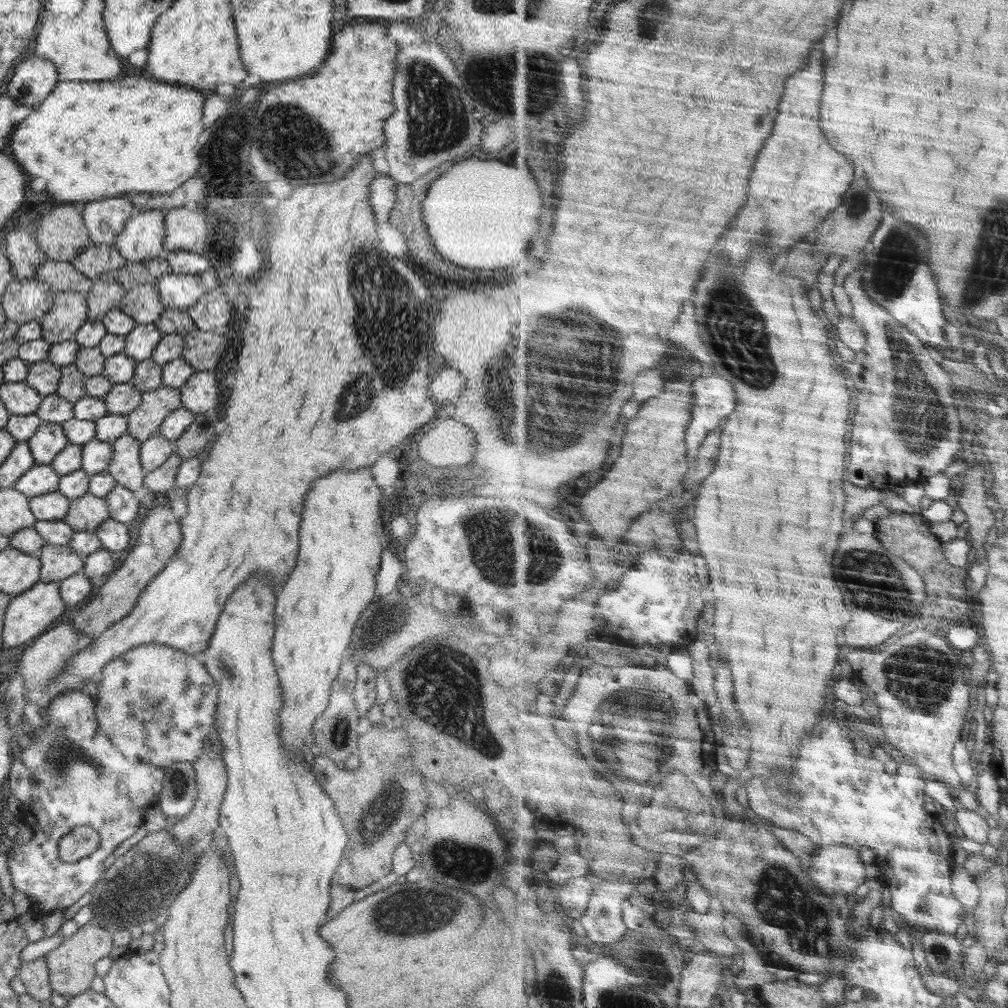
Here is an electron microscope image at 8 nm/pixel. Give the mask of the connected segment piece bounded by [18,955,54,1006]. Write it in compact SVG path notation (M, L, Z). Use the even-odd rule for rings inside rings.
M45 955L32 962L22 964L19 968L18 978L21 978L26 993L32 996L32 999L38 1000L46 1006L54 996L53 990L49 985L49 970Z

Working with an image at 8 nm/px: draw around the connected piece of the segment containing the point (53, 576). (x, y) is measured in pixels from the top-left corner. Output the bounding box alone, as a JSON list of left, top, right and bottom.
[39,544,83,582]

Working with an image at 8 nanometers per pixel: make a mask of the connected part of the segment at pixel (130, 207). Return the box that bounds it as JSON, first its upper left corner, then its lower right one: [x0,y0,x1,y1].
[81,198,138,245]

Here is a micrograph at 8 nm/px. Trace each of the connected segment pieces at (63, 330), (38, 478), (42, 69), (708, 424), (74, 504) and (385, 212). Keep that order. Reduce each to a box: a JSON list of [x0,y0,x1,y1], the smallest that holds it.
[[40,291,87,345],[14,465,59,498],[6,53,58,107],[690,376,738,460],[63,492,109,531],[370,172,398,223]]

